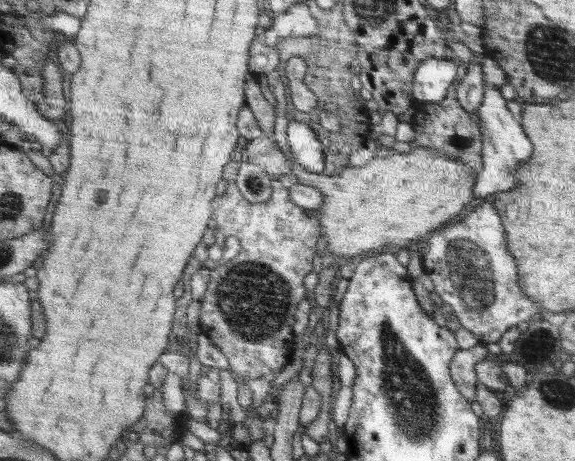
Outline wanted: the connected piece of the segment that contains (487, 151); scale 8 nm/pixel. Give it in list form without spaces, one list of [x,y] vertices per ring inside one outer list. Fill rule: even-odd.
[[[485,83],[484,99],[482,105],[477,109],[480,117],[481,140],[481,158],[483,159],[483,168],[479,171],[474,187],[475,197],[486,197],[496,191],[508,191],[516,185],[516,179],[510,175],[512,169],[520,165],[520,161],[528,159],[532,155],[532,145],[528,137],[524,135],[520,123],[514,121],[512,113],[506,109],[506,101],[500,95],[500,91],[492,84]]]

